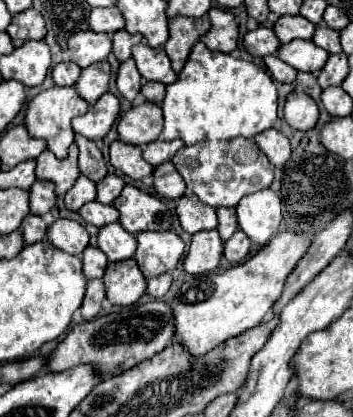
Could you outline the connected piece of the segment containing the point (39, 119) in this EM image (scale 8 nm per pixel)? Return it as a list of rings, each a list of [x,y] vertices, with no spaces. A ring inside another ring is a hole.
[[[52,87],[52,89],[46,89],[42,93],[38,93],[30,103],[28,103],[28,109],[26,109],[26,129],[30,131],[30,135],[34,137],[40,137],[40,139],[46,139],[48,143],[48,149],[58,157],[58,159],[64,159],[68,155],[68,147],[70,143],[74,141],[74,131],[70,127],[70,121],[72,117],[78,117],[78,115],[84,115],[88,111],[88,103],[78,95],[78,91],[74,87]]]

